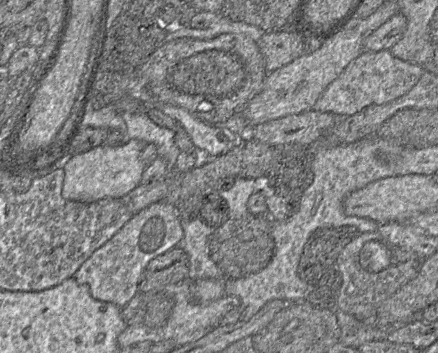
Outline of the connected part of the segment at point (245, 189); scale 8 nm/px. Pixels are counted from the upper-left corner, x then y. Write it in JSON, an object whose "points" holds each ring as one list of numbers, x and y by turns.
{"points":[[235,177,233,185,227,190,215,192,228,206,228,218,242,219,249,215,247,201,252,193,260,189,260,181,250,178]]}

